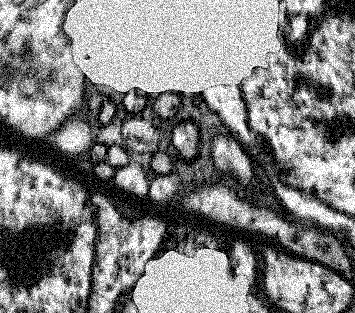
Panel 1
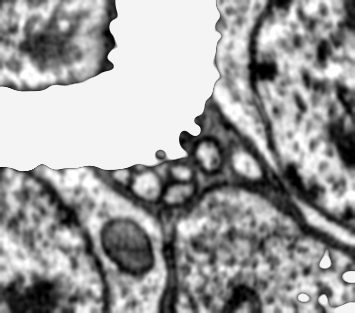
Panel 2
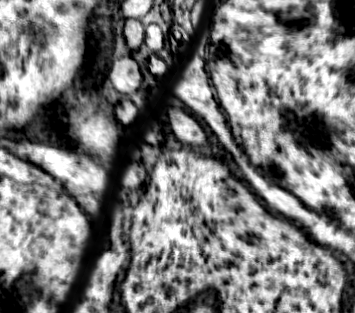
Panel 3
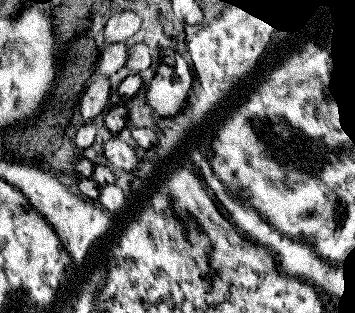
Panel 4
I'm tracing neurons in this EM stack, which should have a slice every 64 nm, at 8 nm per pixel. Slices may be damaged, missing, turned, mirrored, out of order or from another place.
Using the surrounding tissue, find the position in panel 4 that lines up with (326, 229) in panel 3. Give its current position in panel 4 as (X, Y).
(295, 257)

